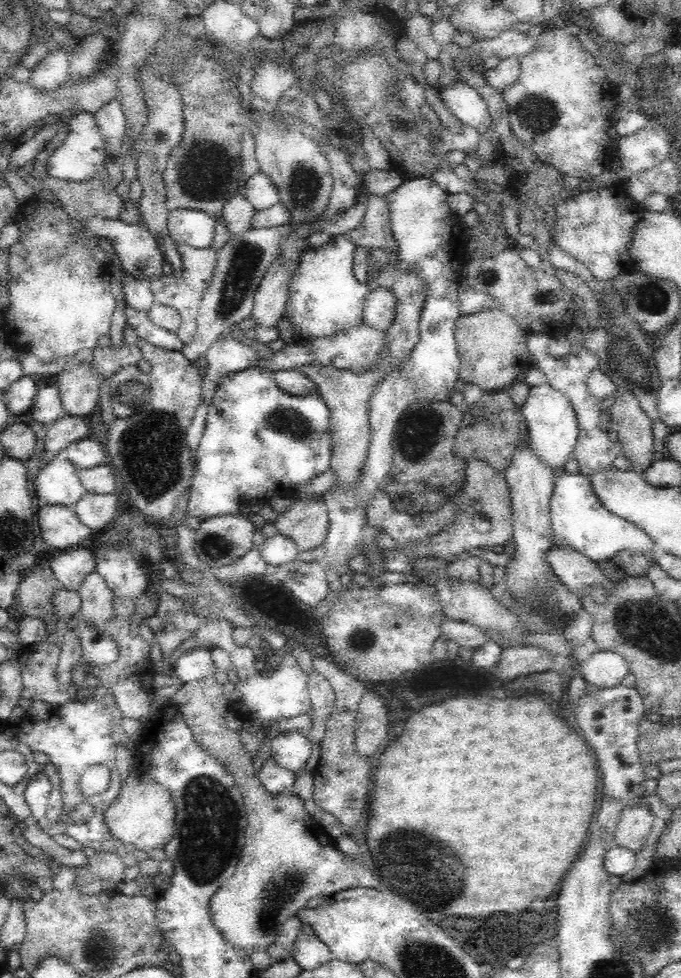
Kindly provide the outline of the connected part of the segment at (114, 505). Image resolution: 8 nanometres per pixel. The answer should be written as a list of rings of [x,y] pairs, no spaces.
[[[86,493],[75,504],[74,513],[94,533],[104,530],[116,519],[119,508],[116,494]]]

